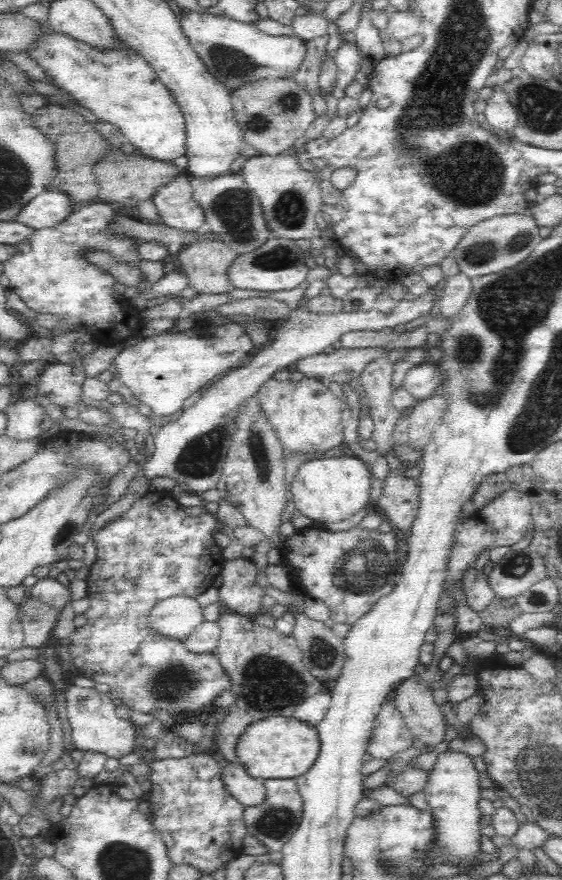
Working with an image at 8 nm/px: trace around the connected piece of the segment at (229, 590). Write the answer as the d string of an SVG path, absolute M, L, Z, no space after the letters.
M235 558L224 562L222 585L218 590L221 610L255 618L264 612L261 601L266 592L256 583L256 564L251 558Z

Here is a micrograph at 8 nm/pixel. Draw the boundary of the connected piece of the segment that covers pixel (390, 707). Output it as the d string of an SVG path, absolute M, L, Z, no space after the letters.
M386 699L378 711L374 722L373 732L367 746L367 753L372 758L384 758L389 760L406 750L412 744L413 736L406 727L401 712L396 709L394 701Z

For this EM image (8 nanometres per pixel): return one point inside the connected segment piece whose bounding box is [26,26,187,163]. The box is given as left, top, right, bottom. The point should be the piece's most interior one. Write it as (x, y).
(119, 86)

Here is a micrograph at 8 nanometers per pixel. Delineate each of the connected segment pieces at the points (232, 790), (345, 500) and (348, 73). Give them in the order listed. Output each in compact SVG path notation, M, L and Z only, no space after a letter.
M220 758L220 765L222 765L222 781L226 785L226 791L242 803L242 806L248 808L264 802L266 798L264 784L250 776L242 763Z
M356 456L312 457L300 465L289 487L290 508L300 510L304 516L316 523L346 520L362 508L371 508L371 477L370 467Z
M342 42L339 48L332 52L337 80L334 84L333 95L338 101L345 97L348 85L352 84L360 70L360 60L362 60L362 51L358 45L352 42Z

